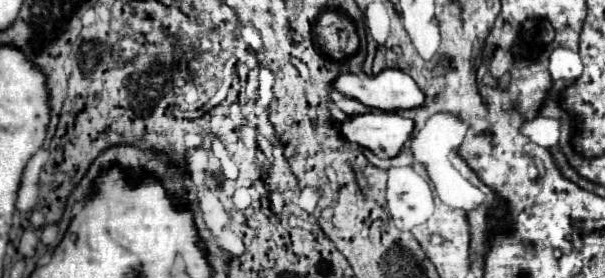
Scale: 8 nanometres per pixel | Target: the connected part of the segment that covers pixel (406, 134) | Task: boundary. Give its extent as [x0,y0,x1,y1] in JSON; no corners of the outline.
[341,113,415,159]

